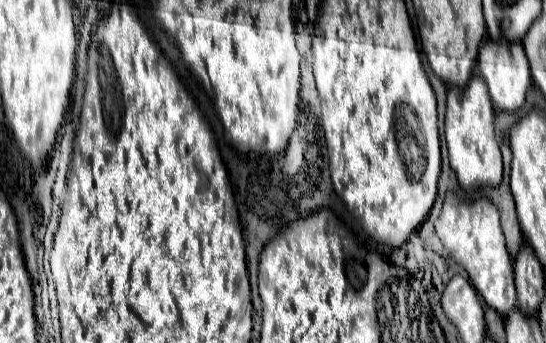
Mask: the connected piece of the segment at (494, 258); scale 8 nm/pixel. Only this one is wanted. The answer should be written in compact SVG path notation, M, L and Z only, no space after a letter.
M448 193L444 207L436 221L436 233L446 253L468 273L472 285L484 297L484 301L500 315L508 315L516 305L512 259L506 249L506 239L500 227L500 215L490 199L478 203L462 203L454 193Z

